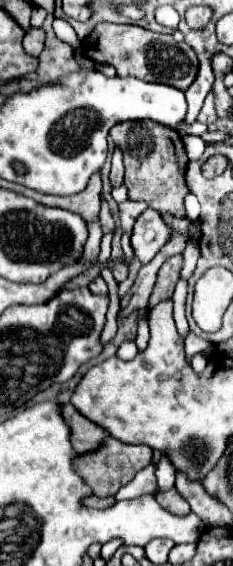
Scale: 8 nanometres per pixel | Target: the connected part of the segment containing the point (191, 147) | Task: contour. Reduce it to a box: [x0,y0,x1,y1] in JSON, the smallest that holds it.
[183,136,205,162]

